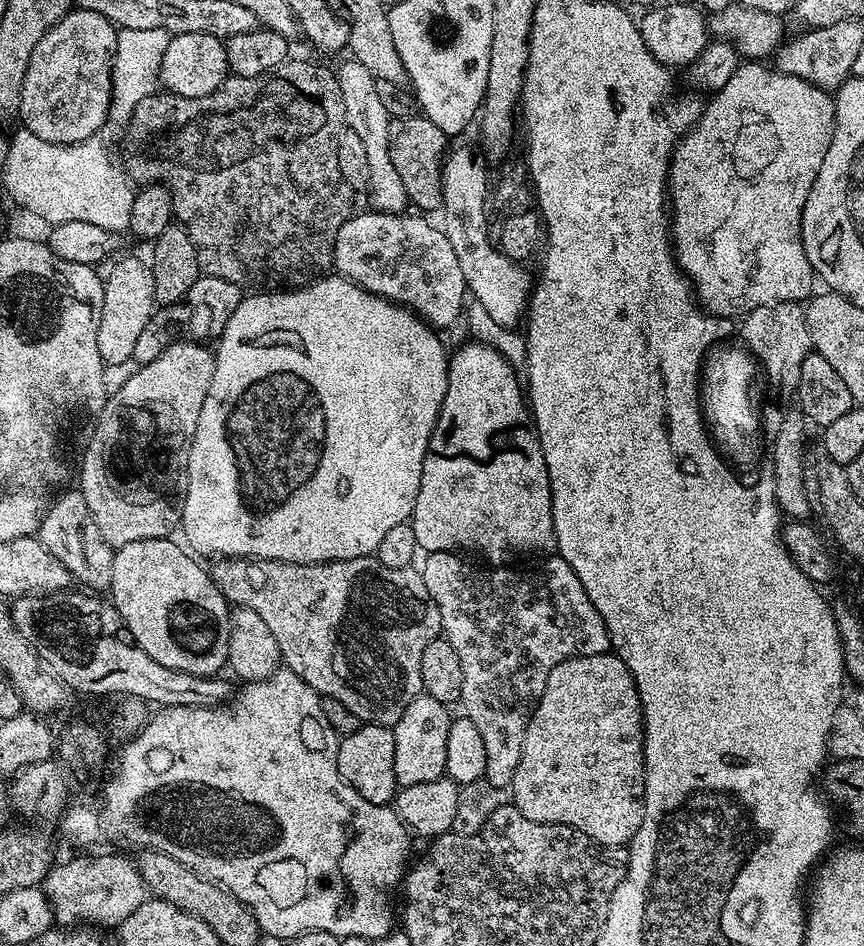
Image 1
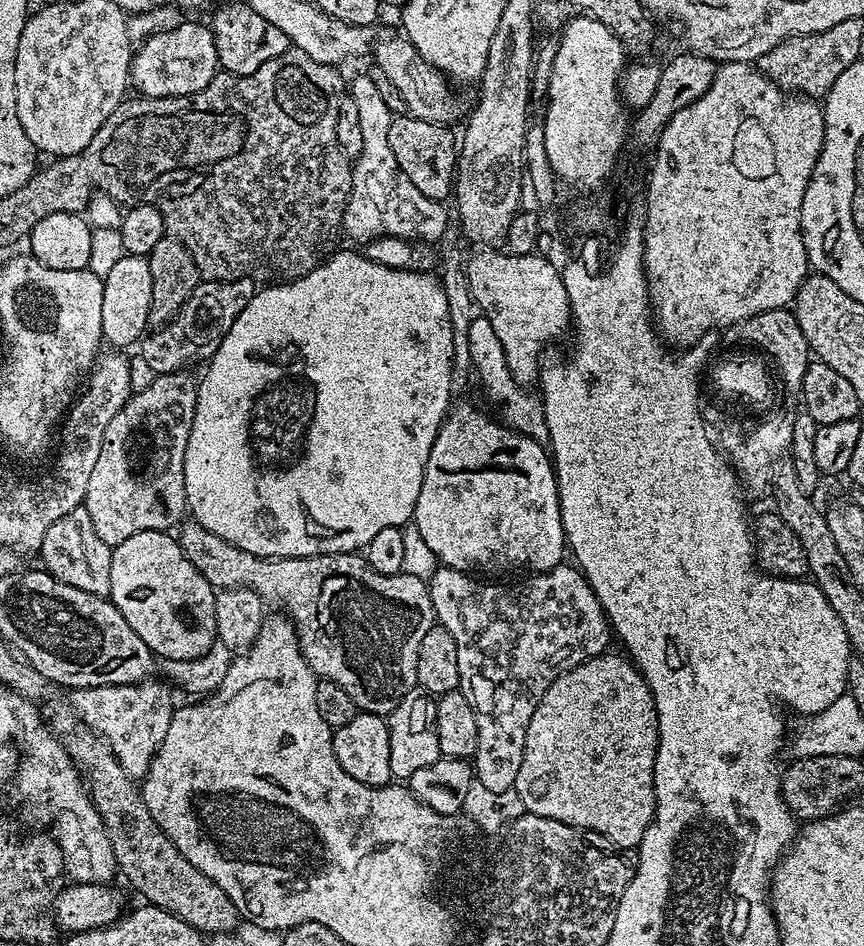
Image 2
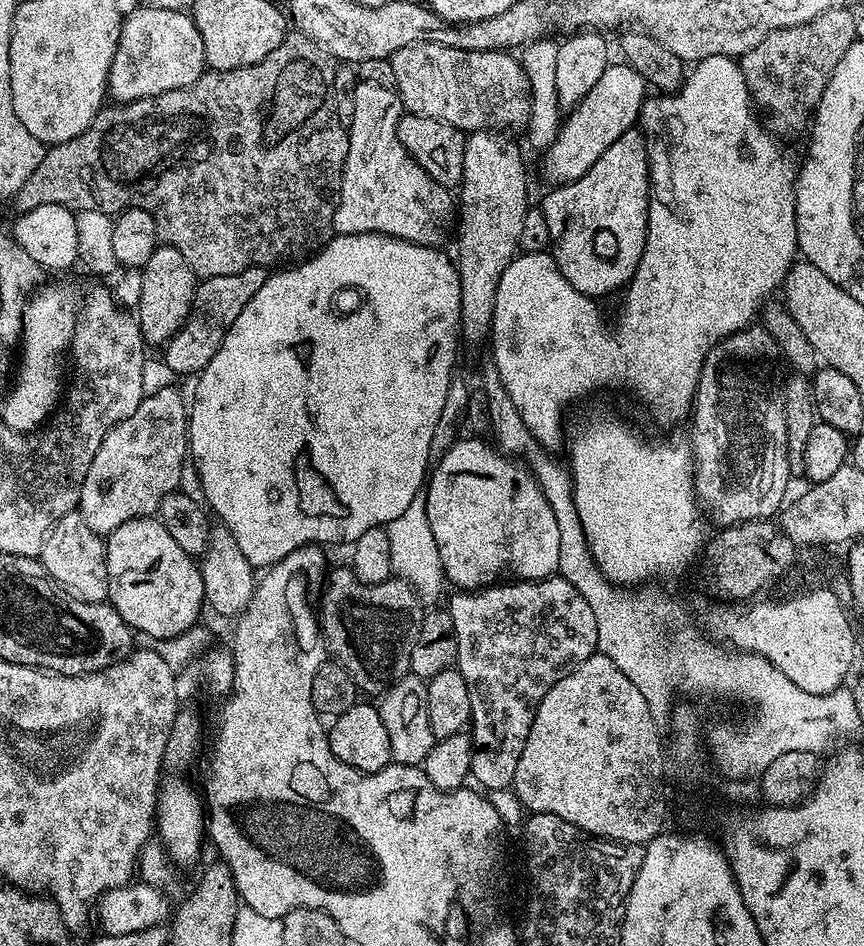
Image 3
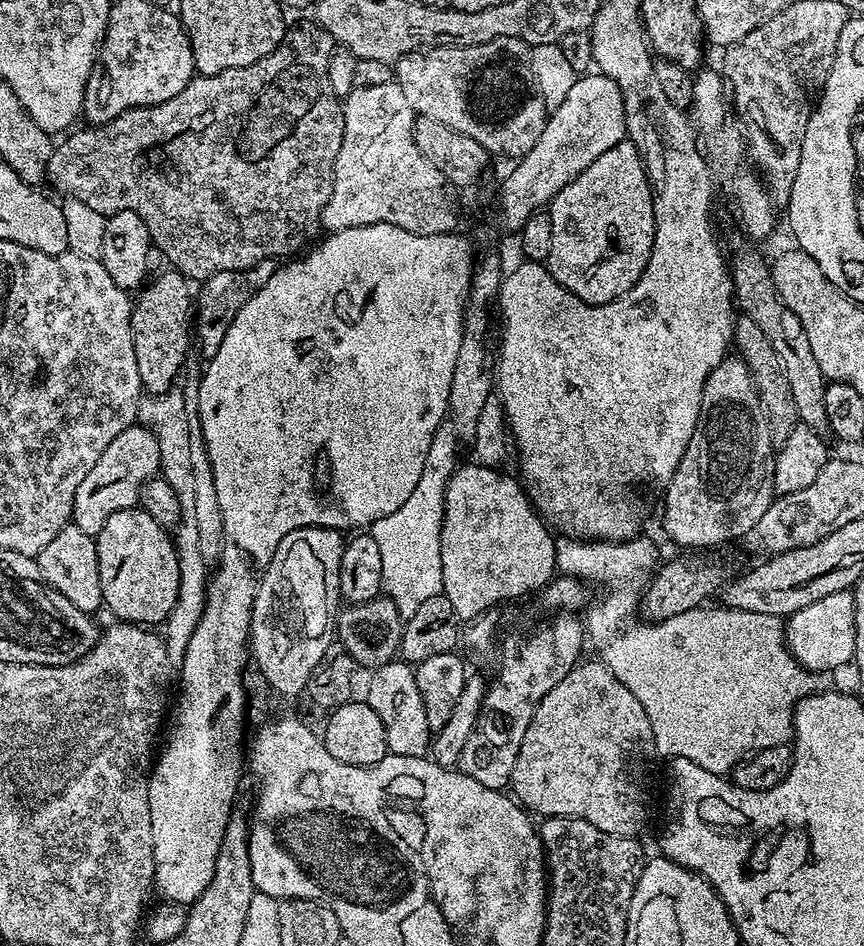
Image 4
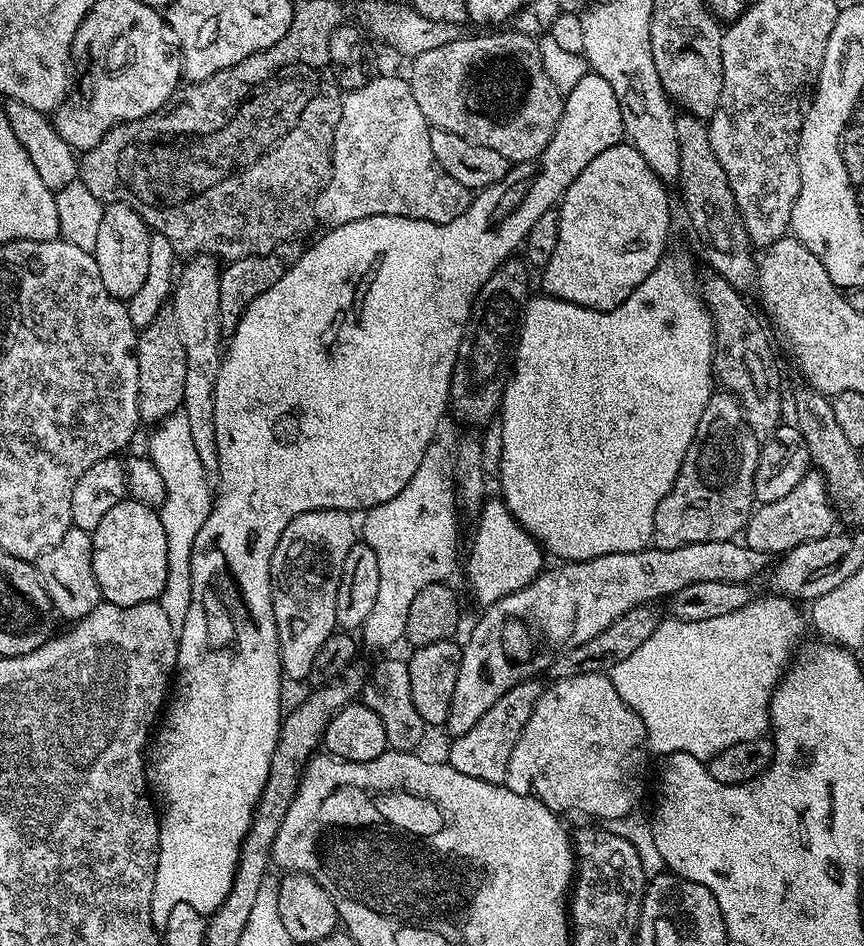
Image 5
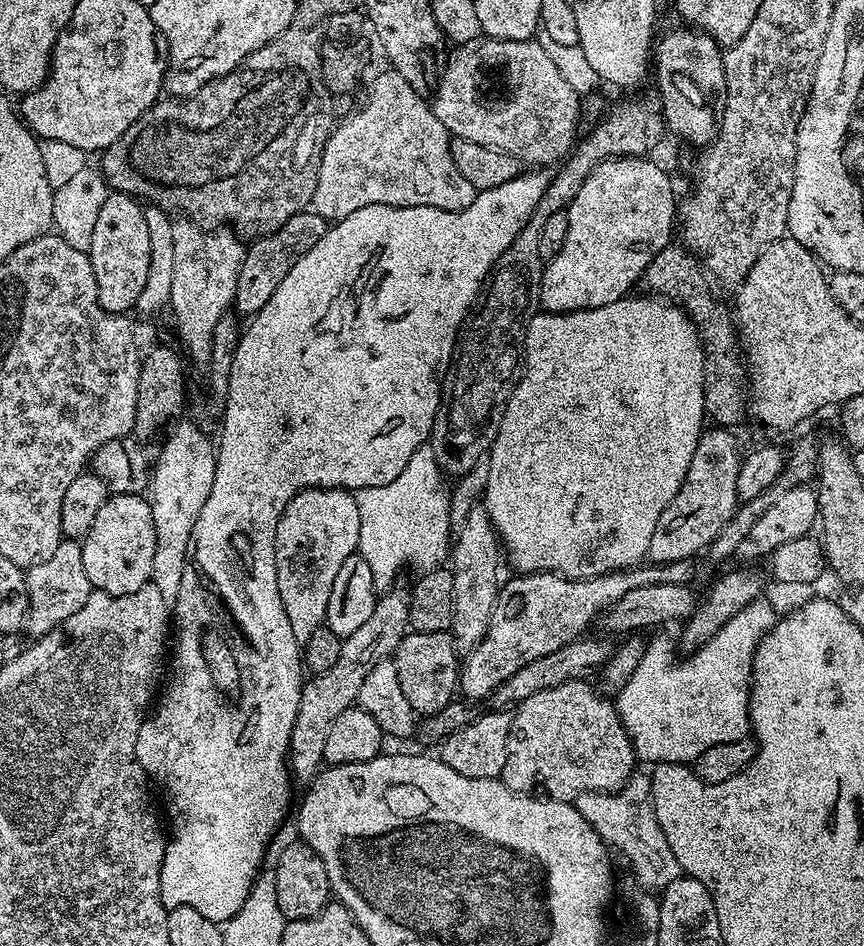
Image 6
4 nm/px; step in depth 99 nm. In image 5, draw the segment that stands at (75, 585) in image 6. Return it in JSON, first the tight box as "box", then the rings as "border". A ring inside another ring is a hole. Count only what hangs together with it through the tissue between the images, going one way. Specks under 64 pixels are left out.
{"box":[34,527,102,622],"border":[[[71,527],[62,537],[62,542],[54,546],[54,550],[46,550],[34,561],[36,573],[44,584],[46,594],[52,603],[53,613],[57,617],[65,616],[68,622],[80,620],[90,610],[94,610],[102,602],[98,578],[94,578],[92,565],[92,534],[81,528]]]}

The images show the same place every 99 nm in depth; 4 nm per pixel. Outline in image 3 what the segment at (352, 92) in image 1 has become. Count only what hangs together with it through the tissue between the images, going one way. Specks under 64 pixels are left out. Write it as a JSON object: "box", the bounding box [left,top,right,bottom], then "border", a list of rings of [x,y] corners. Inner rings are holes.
{"box":[332,83,454,246],"border":[[[357,83],[354,90],[354,104],[351,106],[352,121],[347,121],[348,153],[342,174],[340,197],[336,200],[332,231],[335,235],[374,234],[393,236],[411,244],[429,246],[443,245],[448,231],[454,228],[454,196],[416,162],[408,151],[398,142],[398,122],[402,115],[399,95],[386,86],[370,86]]]}

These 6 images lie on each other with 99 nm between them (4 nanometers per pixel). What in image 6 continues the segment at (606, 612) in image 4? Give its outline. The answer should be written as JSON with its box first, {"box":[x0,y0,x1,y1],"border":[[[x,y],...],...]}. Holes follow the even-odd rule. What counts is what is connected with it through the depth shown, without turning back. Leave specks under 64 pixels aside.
{"box":[614,598,778,765],"border":[[[767,598],[738,610],[718,634],[704,641],[689,660],[672,664],[672,644],[656,640],[644,649],[638,670],[615,693],[614,703],[637,757],[648,764],[691,765],[710,746],[749,735],[748,693],[752,690],[752,659],[756,645],[776,625],[778,612]]]}

